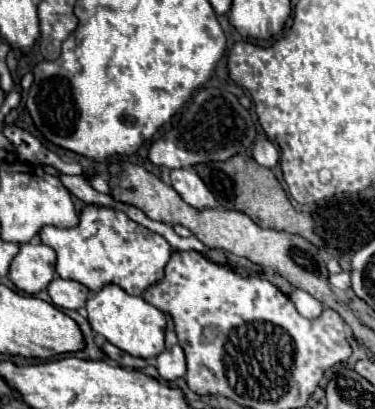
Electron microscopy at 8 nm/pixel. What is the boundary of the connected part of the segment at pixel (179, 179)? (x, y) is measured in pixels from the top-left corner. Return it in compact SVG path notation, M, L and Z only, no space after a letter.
M172 170L172 188L188 202L192 208L216 208L218 202L214 194L206 188L200 176L194 170Z

